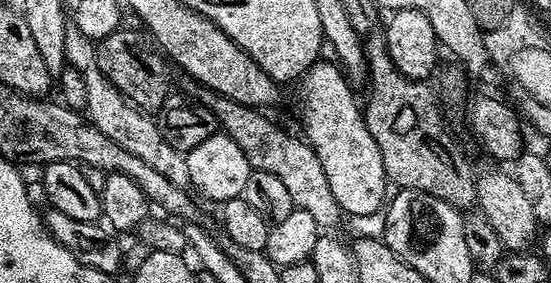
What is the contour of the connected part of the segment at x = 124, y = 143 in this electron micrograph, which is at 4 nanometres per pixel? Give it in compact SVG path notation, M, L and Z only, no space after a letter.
M74 27L66 31L65 59L70 65L74 65L81 72L83 83L87 83L87 103L84 112L88 120L96 129L103 131L107 139L111 139L129 157L138 157L147 167L153 167L159 171L159 175L167 175L171 183L185 187L189 185L187 175L187 163L185 154L180 153L157 129L156 120L146 115L136 105L120 92L105 77L97 62L97 46L95 41Z

